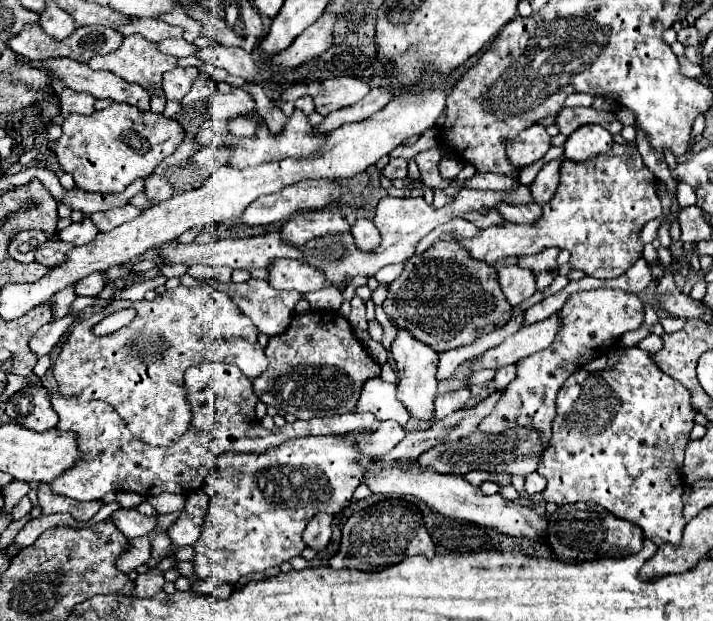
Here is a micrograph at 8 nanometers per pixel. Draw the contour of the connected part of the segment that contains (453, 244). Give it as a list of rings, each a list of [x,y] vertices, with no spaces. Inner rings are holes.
[[[443,237],[427,251],[409,257],[403,273],[389,283],[383,309],[391,321],[437,353],[471,345],[477,337],[503,327],[513,315],[513,307],[501,291],[497,269],[471,257],[455,237]]]

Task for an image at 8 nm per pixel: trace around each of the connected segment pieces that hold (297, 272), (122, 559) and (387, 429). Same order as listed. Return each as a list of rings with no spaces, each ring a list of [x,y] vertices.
[[[275,259],[267,267],[269,279],[267,283],[273,289],[295,289],[301,295],[309,291],[317,291],[321,287],[329,287],[325,281],[325,275],[319,269],[311,269],[307,263],[295,261],[295,259]]]
[[[143,535],[135,541],[129,541],[127,549],[119,555],[115,567],[123,573],[129,573],[129,571],[137,569],[139,565],[143,565],[149,557],[151,557],[151,541],[147,535]]]
[[[385,421],[385,423],[379,423],[379,427],[371,433],[371,437],[359,441],[357,443],[357,449],[361,449],[361,453],[385,455],[403,437],[405,437],[405,429],[399,429],[399,425],[395,425],[395,421]]]

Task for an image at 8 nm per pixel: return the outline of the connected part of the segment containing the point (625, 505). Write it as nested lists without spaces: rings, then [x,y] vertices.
[[[639,347],[619,349],[619,353],[621,353],[619,355],[619,363],[613,369],[595,371],[595,373],[579,369],[563,383],[563,387],[561,387],[561,391],[557,395],[557,417],[553,419],[551,449],[547,449],[547,453],[543,453],[543,461],[541,461],[539,469],[537,469],[537,473],[547,479],[547,489],[543,491],[543,499],[547,503],[557,503],[557,505],[577,503],[577,501],[593,501],[593,503],[601,505],[603,509],[611,511],[613,515],[617,515],[617,517],[641,527],[643,535],[647,539],[651,539],[655,545],[663,545],[663,543],[677,545],[681,541],[683,527],[687,523],[683,519],[683,513],[681,513],[683,511],[683,491],[685,491],[681,465],[683,465],[683,453],[685,453],[685,447],[689,443],[689,433],[693,429],[693,417],[695,417],[695,411],[691,409],[691,397],[689,397],[689,393],[687,393],[687,389],[683,385],[679,385],[675,379],[667,377],[663,371],[655,369],[651,353],[641,351]]]

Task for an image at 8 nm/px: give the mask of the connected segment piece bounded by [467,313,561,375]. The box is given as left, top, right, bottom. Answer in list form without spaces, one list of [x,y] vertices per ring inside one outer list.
[[[553,313],[551,317],[547,317],[539,323],[527,325],[519,333],[507,337],[501,345],[485,351],[485,355],[481,355],[477,361],[473,361],[467,375],[471,375],[473,371],[479,371],[479,369],[499,369],[505,365],[515,365],[517,361],[521,361],[541,349],[547,349],[553,343],[559,329],[561,329],[559,313]]]

